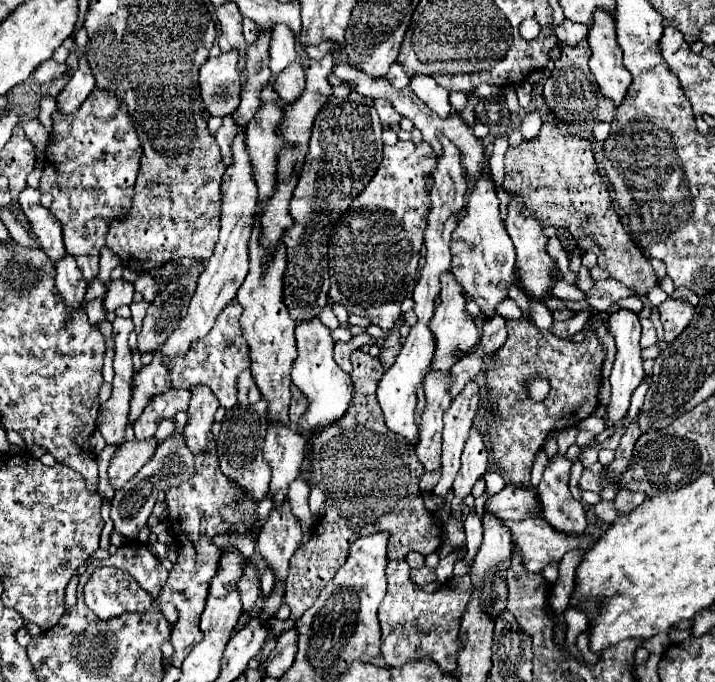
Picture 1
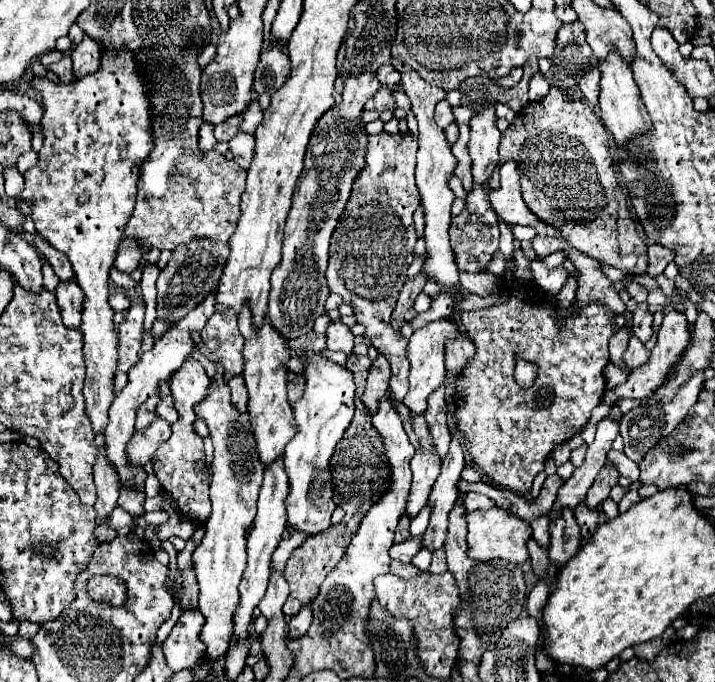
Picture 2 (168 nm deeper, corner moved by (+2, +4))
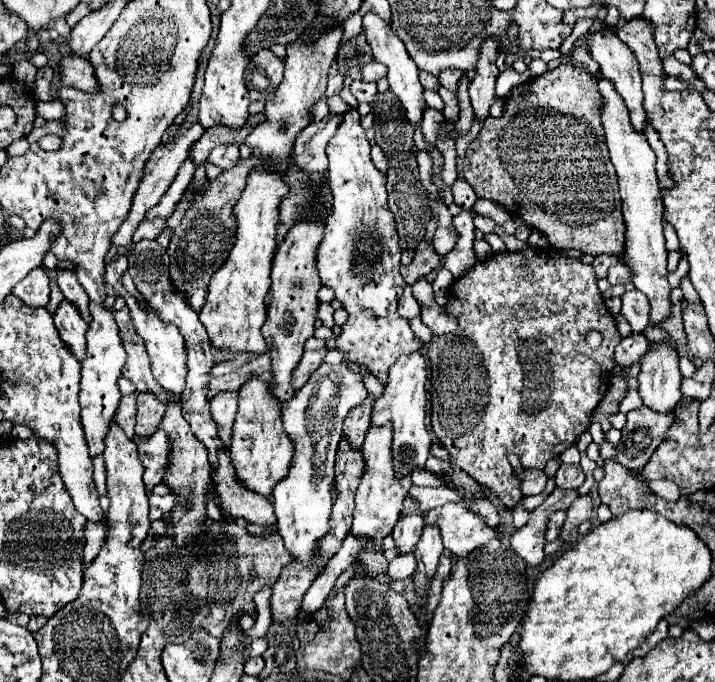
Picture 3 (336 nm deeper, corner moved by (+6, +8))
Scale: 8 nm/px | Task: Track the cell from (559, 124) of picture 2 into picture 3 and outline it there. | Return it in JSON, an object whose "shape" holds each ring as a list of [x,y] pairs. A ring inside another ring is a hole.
{"shape":[[[562,62],[556,70],[546,72],[538,78],[530,78],[526,84],[520,84],[516,88],[510,90],[510,94],[506,96],[506,108],[504,114],[500,118],[488,118],[478,134],[478,138],[468,146],[466,156],[460,158],[458,164],[458,174],[462,178],[466,178],[466,182],[474,188],[478,198],[488,198],[498,202],[500,206],[504,206],[512,216],[520,216],[522,220],[526,220],[530,226],[538,228],[550,242],[550,246],[560,248],[560,250],[580,250],[584,254],[616,254],[622,256],[624,254],[624,244],[626,244],[626,226],[624,226],[624,216],[622,216],[622,208],[620,208],[620,194],[618,194],[618,182],[616,182],[616,170],[610,162],[608,156],[608,148],[606,148],[606,140],[604,140],[604,128],[602,128],[602,120],[600,120],[600,106],[602,106],[602,98],[598,94],[598,80],[594,76],[590,76],[586,70],[572,66],[570,62]]]}

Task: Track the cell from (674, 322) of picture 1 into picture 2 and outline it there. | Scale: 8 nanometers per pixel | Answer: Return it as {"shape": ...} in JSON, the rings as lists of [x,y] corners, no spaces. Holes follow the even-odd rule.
{"shape":[[[666,308],[664,322],[662,322],[660,332],[658,332],[658,342],[656,342],[656,346],[650,352],[650,360],[644,366],[640,366],[638,370],[632,370],[630,376],[628,376],[628,380],[624,384],[620,384],[616,388],[610,388],[604,394],[604,402],[608,406],[612,406],[618,398],[638,398],[638,400],[644,400],[644,398],[652,396],[658,388],[662,388],[666,384],[672,368],[678,364],[678,360],[682,360],[682,354],[686,352],[688,346],[690,346],[690,332],[688,332],[686,316],[682,312]]]}

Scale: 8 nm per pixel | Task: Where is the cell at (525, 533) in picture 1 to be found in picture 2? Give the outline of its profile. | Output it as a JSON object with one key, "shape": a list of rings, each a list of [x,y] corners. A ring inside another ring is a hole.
{"shape":[[[492,506],[488,510],[474,510],[466,512],[466,524],[468,524],[468,556],[472,560],[492,560],[492,558],[504,558],[514,564],[522,564],[528,558],[526,542],[532,538],[532,528],[524,520],[518,520],[516,516],[510,516],[502,512],[502,508]]]}

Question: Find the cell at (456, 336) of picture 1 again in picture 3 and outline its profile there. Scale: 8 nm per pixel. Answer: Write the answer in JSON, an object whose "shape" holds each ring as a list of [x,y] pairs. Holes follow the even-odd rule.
{"shape":[[[424,348],[410,356],[400,356],[396,364],[390,368],[390,378],[384,388],[382,398],[378,398],[372,406],[372,424],[382,426],[386,422],[394,424],[394,472],[398,478],[410,474],[416,466],[424,466],[432,436],[426,428],[426,382],[428,382],[428,356]]]}

